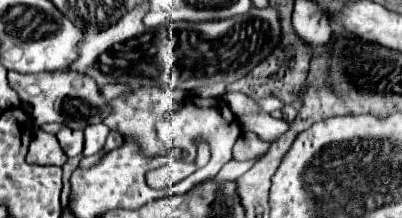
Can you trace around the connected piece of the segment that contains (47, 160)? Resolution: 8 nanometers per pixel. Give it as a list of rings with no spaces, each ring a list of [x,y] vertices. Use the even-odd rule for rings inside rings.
[[[37,131],[27,153],[27,163],[31,165],[63,165],[67,155],[57,143],[57,137],[45,131]]]

